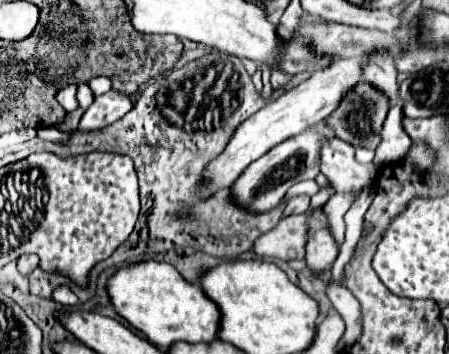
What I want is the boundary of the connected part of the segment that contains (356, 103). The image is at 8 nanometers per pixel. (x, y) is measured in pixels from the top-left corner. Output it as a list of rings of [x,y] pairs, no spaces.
[[[361,81],[355,85],[355,89],[347,91],[337,105],[337,109],[323,121],[341,141],[347,141],[353,147],[365,147],[365,149],[377,149],[381,143],[381,127],[389,111],[389,99],[375,89],[371,83]]]

